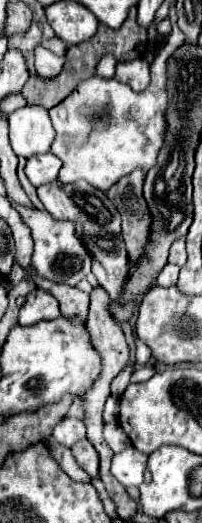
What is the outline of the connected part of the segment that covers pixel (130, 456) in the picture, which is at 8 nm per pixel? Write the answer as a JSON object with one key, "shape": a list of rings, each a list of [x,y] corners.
{"shape":[[[128,446],[126,450],[112,456],[112,476],[126,488],[140,486],[144,482],[144,470],[146,470],[148,456],[138,452],[134,446]]]}

